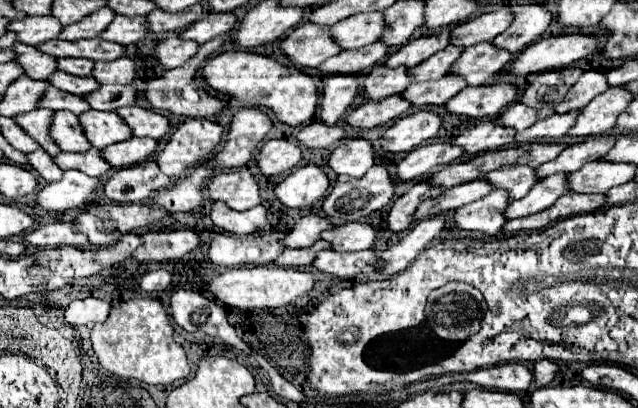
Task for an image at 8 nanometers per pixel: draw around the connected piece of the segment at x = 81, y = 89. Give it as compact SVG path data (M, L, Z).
M57 70L57 74L53 74L53 78L47 78L55 88L71 92L71 94L91 94L93 90L97 90L101 84L93 78L93 76L71 76L65 74L61 70Z

